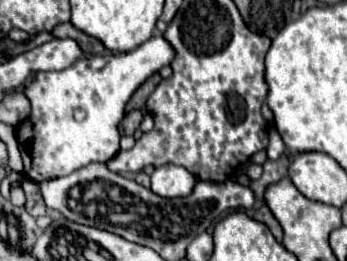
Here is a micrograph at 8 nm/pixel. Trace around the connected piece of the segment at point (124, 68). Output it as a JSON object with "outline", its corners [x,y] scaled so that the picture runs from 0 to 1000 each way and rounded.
{"outline":[[[447,130],[441,146],[429,146],[424,161],[412,161],[378,199],[228,222],[187,268],[107,276],[101,299],[66,337],[66,360],[89,391],[89,429],[49,483],[49,544],[72,636],[66,674],[95,697],[112,697],[164,674],[193,674],[262,621],[314,621],[343,582],[349,513],[337,483],[360,437],[366,383],[441,276],[458,276],[470,253],[493,245],[499,215],[504,192],[493,184],[493,169],[464,130]]]}

